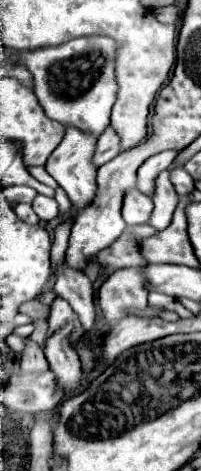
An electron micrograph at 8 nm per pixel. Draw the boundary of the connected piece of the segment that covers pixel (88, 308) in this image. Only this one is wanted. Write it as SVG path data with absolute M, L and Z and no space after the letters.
M60 264L56 268L56 282L54 292L68 300L72 310L80 316L80 322L84 330L90 330L94 326L94 296L92 296L92 282L84 272L78 272L70 268L68 264Z

